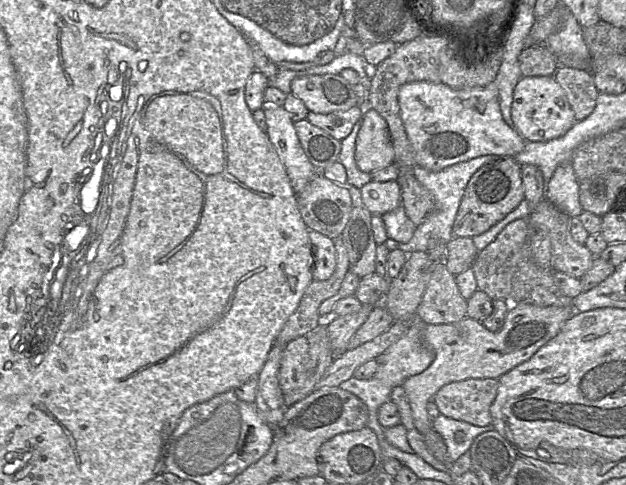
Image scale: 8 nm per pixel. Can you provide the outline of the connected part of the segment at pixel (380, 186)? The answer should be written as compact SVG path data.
M396 180L370 181L360 188L361 198L372 214L383 215L401 205L400 186Z

